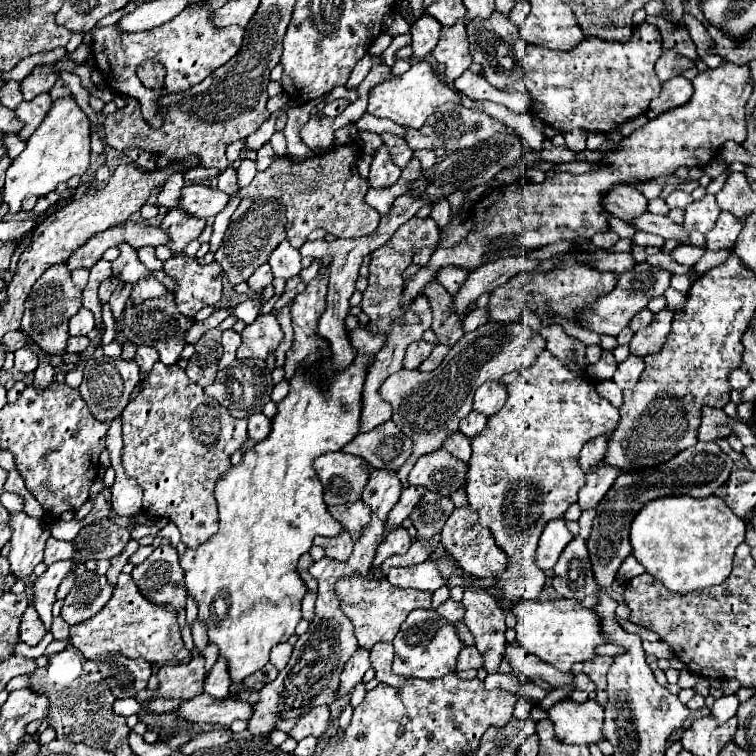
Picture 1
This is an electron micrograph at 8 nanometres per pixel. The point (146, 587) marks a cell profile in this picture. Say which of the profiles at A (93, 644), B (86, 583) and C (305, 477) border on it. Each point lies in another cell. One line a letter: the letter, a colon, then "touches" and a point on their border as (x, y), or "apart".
A: touches (146, 597)
B: apart
C: touches (184, 575)

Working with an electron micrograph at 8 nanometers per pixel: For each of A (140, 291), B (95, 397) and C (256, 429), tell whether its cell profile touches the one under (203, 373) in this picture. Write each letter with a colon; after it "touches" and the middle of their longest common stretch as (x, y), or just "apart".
A: apart
B: apart
C: apart

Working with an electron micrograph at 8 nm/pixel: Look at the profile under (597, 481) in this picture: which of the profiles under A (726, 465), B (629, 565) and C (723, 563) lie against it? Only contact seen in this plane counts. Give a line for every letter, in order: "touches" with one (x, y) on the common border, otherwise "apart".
A: touches (608, 492)
B: apart
C: apart

